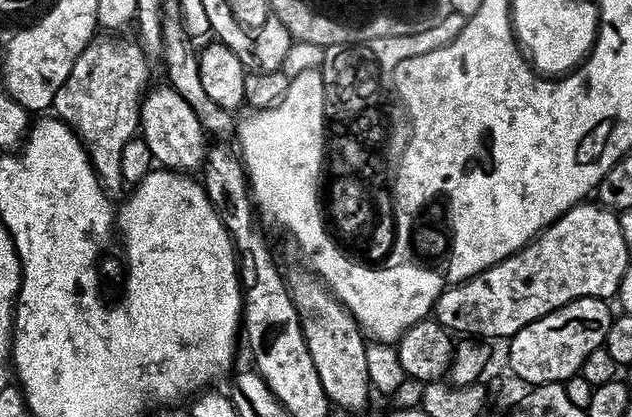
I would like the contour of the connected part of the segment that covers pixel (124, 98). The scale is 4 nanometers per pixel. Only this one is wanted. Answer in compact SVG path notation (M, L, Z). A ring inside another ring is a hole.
M103 34L103 37L95 38L90 44L87 44L84 50L81 51L80 56L77 58L76 62L73 63L73 68L69 72L68 78L66 78L64 85L57 90L56 98L53 105L53 112L56 117L60 120L64 120L69 127L74 130L74 132L79 135L79 139L83 141L83 148L87 151L87 156L91 160L91 166L97 178L99 179L99 185L103 187L103 191L108 194L116 194L115 192L122 193L125 188L125 181L123 175L121 174L121 150L125 150L125 142L136 139L137 133L140 131L139 127L139 105L143 103L143 98L145 93L148 91L149 83L147 84L147 78L151 74L150 68L147 66L149 64L149 57L143 53L143 47L138 42L138 39L130 38L131 40L115 40L114 35Z

